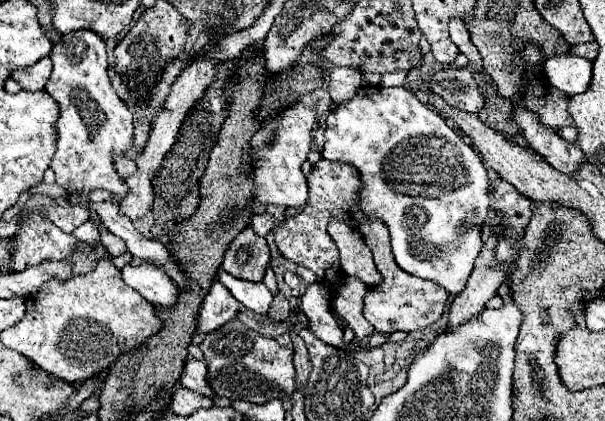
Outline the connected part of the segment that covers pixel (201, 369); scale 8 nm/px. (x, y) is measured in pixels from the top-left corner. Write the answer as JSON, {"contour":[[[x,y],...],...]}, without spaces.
{"contour":[[[189,360],[187,366],[185,366],[185,372],[181,374],[181,386],[201,394],[201,396],[207,396],[207,398],[215,398],[215,392],[209,388],[209,382],[207,382],[207,368],[205,368],[205,362],[197,362],[197,360]]]}

